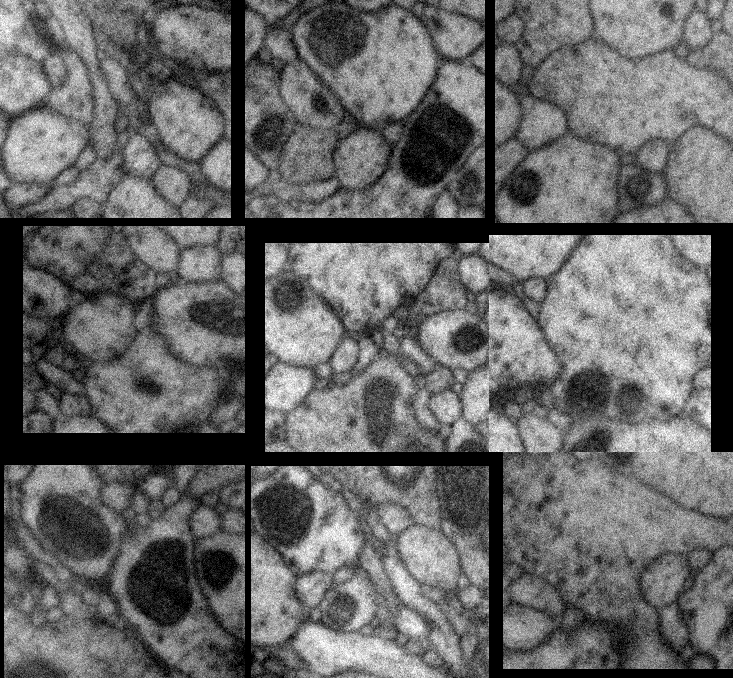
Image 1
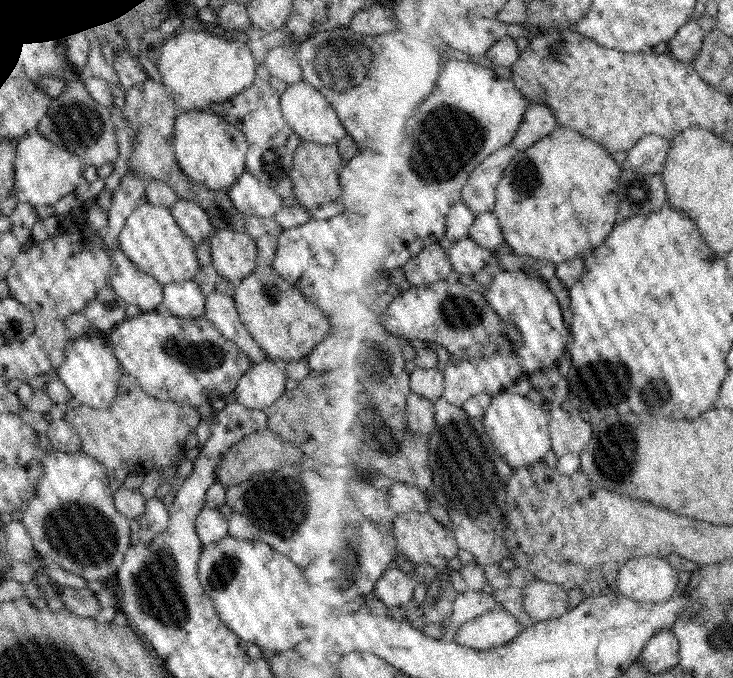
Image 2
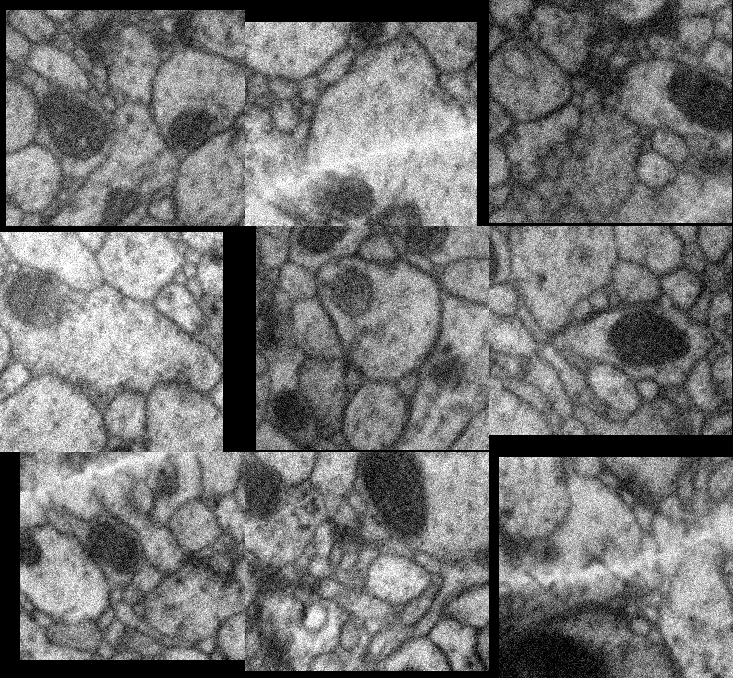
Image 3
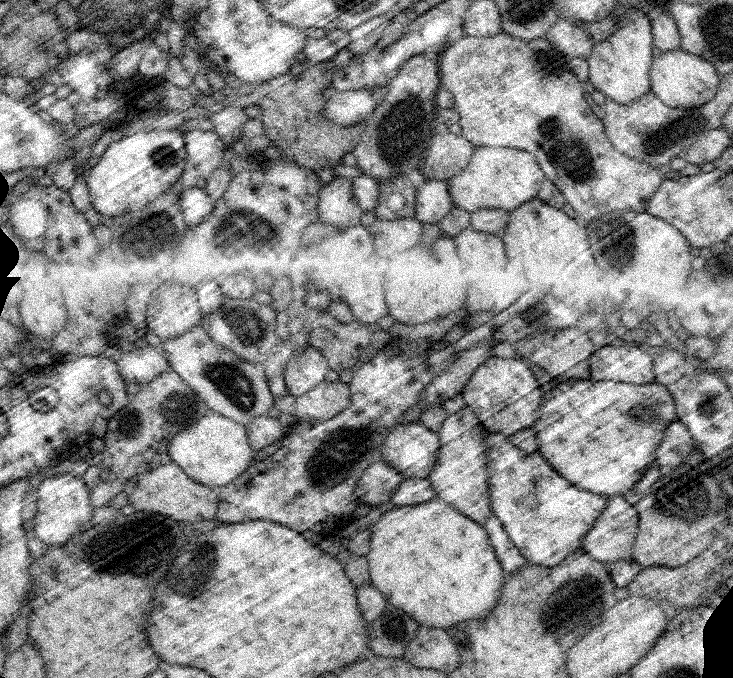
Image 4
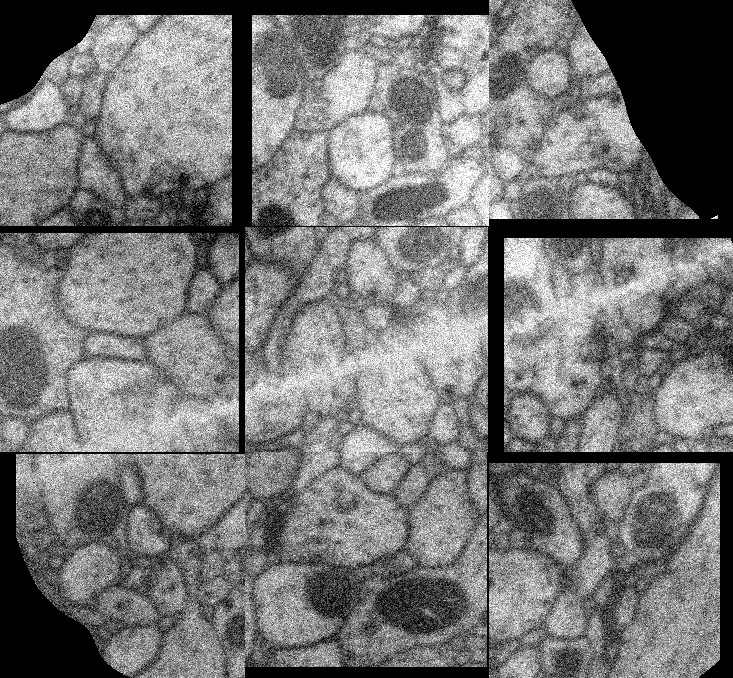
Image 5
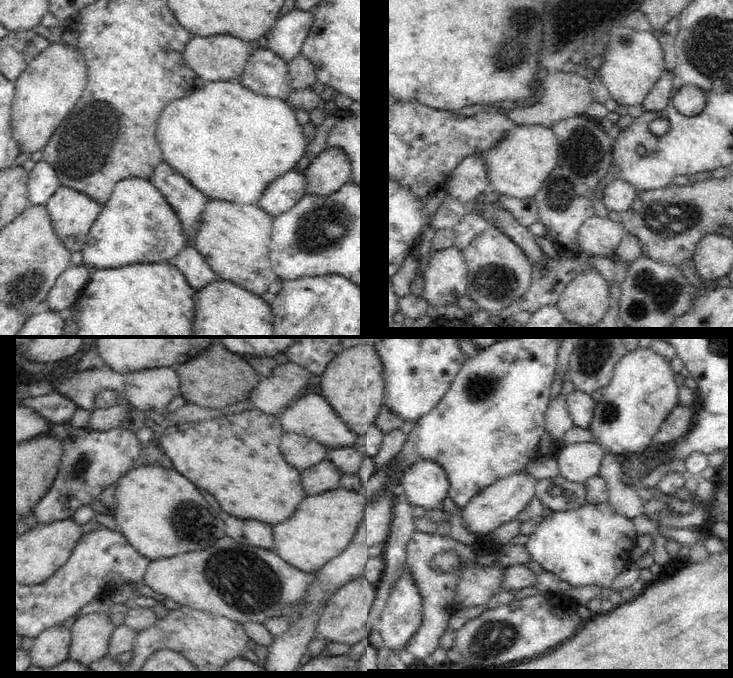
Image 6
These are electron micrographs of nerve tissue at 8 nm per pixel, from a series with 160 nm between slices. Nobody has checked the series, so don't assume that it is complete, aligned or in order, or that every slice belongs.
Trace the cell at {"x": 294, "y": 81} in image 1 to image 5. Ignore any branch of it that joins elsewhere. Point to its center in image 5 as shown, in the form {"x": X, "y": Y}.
{"x": 239, "y": 526}

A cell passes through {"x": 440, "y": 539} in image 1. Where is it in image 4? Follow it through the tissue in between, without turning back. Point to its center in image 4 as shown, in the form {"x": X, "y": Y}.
{"x": 172, "y": 309}

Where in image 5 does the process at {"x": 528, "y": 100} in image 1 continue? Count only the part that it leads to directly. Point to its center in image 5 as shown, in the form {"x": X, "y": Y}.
{"x": 97, "y": 343}

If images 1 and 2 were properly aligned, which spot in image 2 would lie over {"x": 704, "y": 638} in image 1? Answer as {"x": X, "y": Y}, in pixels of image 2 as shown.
{"x": 692, "y": 638}

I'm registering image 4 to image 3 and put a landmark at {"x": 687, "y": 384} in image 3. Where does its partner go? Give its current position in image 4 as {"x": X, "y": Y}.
{"x": 349, "y": 170}

